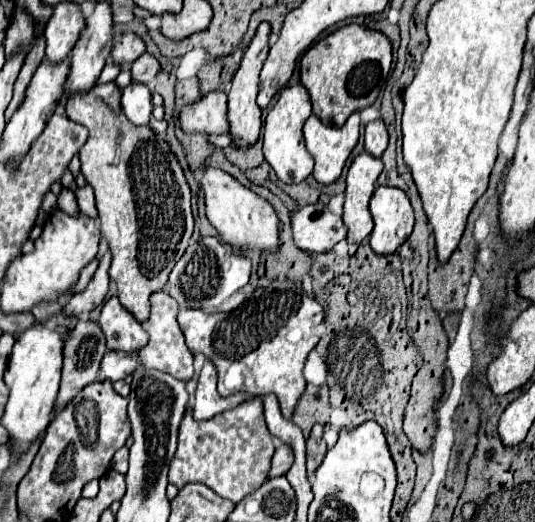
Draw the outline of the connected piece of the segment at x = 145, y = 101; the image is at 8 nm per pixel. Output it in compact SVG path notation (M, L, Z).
M130 83L126 89L122 89L120 107L130 123L148 125L152 113L152 93L142 83Z

